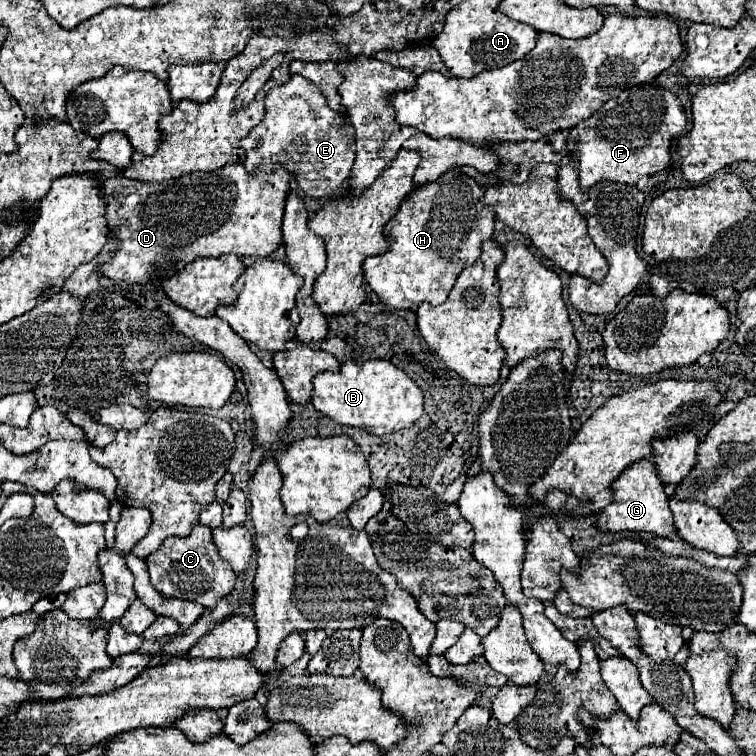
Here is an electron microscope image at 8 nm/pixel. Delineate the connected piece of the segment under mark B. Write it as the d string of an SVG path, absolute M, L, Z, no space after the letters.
M368 359L364 363L348 361L338 373L318 373L314 379L312 405L340 425L352 425L372 435L386 435L406 429L422 415L424 395L420 387L386 359Z

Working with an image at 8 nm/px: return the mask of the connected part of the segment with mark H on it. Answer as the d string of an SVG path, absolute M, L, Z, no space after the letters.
M460 169L446 171L438 181L416 187L398 213L384 225L390 243L388 253L364 261L364 279L384 305L394 309L416 309L420 303L440 305L446 301L456 277L472 265L482 243L494 233L494 211L482 203L482 187Z

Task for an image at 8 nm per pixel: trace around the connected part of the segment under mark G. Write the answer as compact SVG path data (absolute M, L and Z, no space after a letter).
M642 459L632 463L618 479L612 483L614 501L598 513L598 529L600 531L644 531L658 537L676 537L678 531L672 523L672 513L668 509L668 495L664 491L664 483L656 471L656 465L650 459Z

